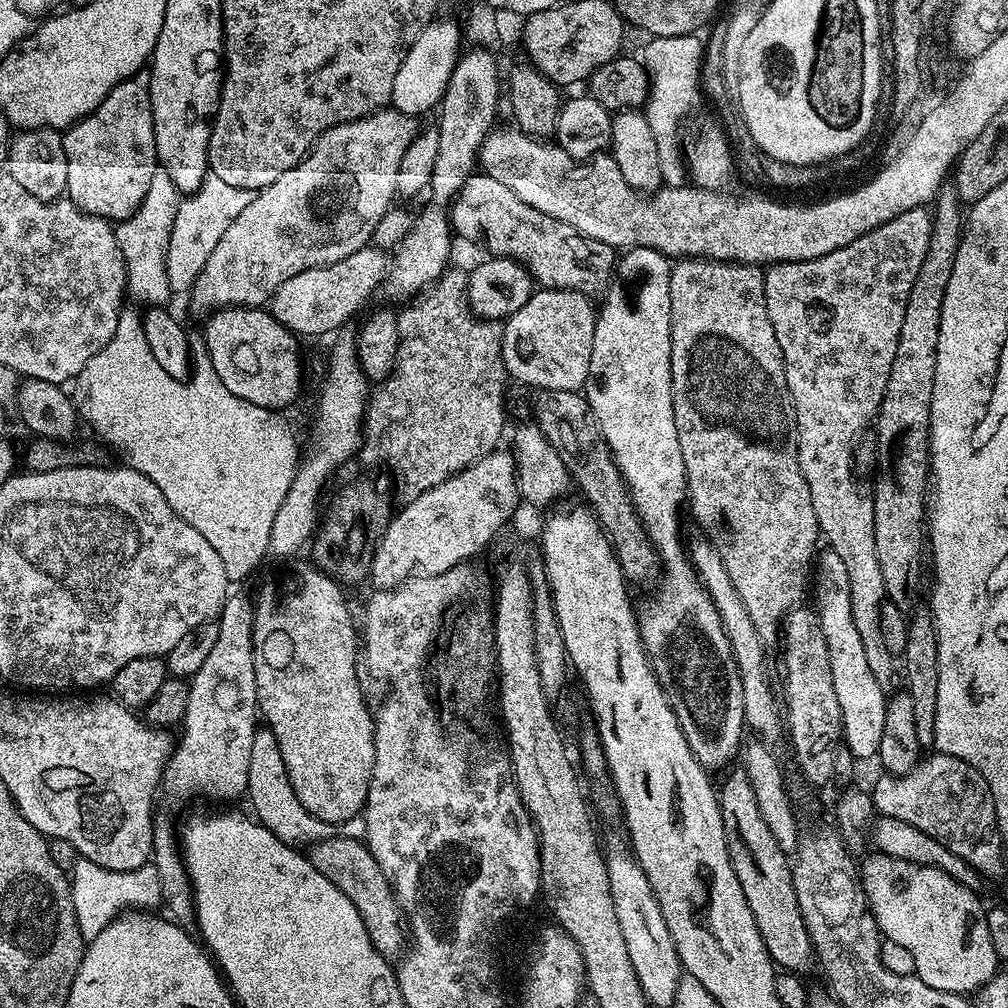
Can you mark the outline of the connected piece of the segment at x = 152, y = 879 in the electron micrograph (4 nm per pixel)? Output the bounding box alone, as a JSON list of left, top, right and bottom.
[70,857,163,940]

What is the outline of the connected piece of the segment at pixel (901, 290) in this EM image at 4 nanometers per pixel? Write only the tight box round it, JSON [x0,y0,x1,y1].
[764,207,933,690]

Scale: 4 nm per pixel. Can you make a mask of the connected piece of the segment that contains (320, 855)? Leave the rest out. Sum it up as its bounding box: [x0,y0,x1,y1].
[306,834,406,957]

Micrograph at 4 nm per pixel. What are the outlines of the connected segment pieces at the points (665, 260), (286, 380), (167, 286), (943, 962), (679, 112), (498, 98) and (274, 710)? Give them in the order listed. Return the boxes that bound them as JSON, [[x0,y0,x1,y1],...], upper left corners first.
[[582,248,746,770],[204,307,304,410],[115,170,182,306],[859,854,998,994],[642,35,704,187],[382,46,502,301],[252,558,376,826]]

